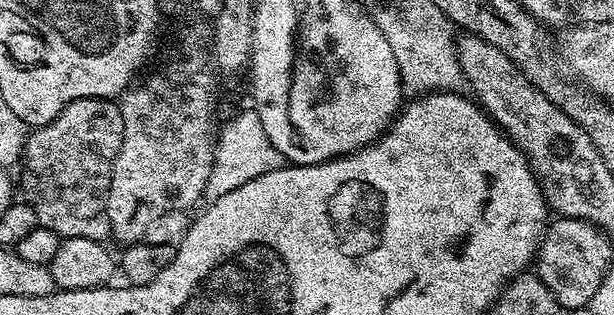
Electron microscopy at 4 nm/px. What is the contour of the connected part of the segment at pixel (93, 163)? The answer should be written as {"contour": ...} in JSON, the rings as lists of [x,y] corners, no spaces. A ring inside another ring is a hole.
{"contour":[[[79,99],[66,105],[54,121],[27,136],[18,162],[18,187],[24,190],[23,202],[32,206],[39,226],[50,229],[61,240],[86,237],[104,243],[111,236],[108,190],[123,132],[119,102]]]}

